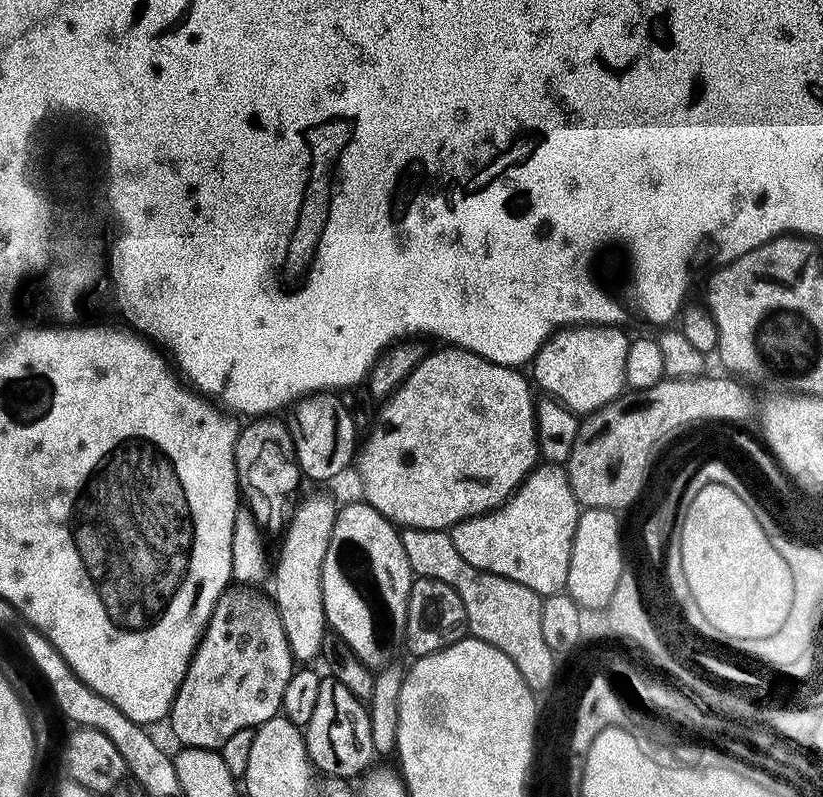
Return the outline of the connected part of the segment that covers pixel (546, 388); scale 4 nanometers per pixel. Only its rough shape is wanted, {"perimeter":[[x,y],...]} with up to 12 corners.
{"perimeter":[[556,329],[530,361],[545,397],[577,414],[619,400],[630,336]]}

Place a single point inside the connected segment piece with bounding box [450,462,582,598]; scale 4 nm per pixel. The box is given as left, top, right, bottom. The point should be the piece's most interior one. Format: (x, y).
(528, 539)

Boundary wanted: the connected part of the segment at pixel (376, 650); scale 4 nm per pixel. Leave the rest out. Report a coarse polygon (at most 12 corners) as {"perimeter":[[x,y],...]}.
{"perimeter":[[339,509],[327,627],[377,670],[404,643],[414,573],[397,525]]}

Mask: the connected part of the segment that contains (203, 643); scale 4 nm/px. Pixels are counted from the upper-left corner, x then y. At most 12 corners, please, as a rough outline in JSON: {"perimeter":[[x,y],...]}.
{"perimeter":[[230,586],[172,703],[218,750],[280,712],[294,671],[275,603]]}

